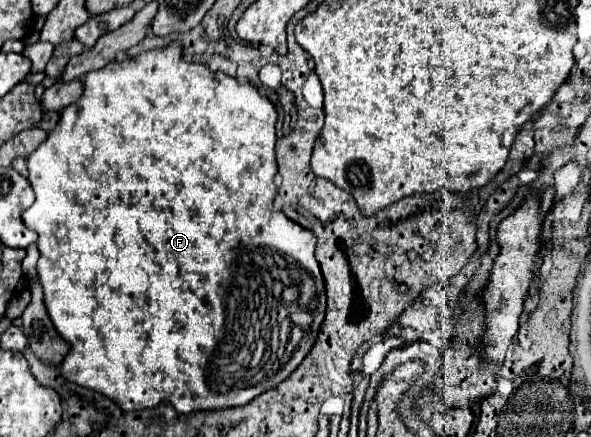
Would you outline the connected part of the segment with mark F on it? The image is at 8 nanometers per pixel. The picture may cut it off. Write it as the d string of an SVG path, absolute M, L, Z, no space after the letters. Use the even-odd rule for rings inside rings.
M170 44L168 48L162 48L162 50L150 50L150 52L144 52L136 58L130 58L126 62L112 62L108 64L106 68L100 68L96 72L90 72L84 76L84 96L74 104L74 106L68 106L62 110L62 116L60 116L60 122L58 126L48 134L48 138L28 156L28 168L30 168L30 184L34 188L34 194L36 194L36 202L22 212L22 220L26 222L26 226L30 230L36 230L38 234L38 250L40 250L40 260L38 260L38 278L42 280L42 288L44 288L44 304L46 304L46 310L58 330L58 334L70 344L70 352L66 354L60 370L62 370L62 376L68 380L68 382L76 382L78 386L84 386L88 390L96 390L98 394L104 394L108 396L108 400L116 402L122 410L126 412L132 412L132 410L146 410L146 408L154 408L162 402L166 404L172 404L176 408L178 414L190 414L190 412L200 412L200 410L226 410L226 408L238 408L238 406L246 406L248 402L252 402L256 396L264 394L266 390L272 390L276 388L280 382L284 382L300 364L302 360L306 358L308 352L296 352L296 354L278 354L278 340L276 340L276 330L278 328L270 328L270 336L268 336L268 326L276 326L274 322L274 312L278 308L278 298L282 294L282 290L286 288L286 284L302 284L302 282L312 282L314 284L314 296L318 300L316 304L316 314L314 314L314 322L312 322L312 334L318 332L322 320L324 320L324 314L326 314L326 286L324 286L324 278L322 278L322 272L320 272L320 264L314 256L314 250L316 250L316 236L310 232L310 230L304 230L300 224L288 220L288 216L282 212L282 210L276 210L272 206L272 200L278 192L278 186L274 184L274 176L276 176L276 158L274 158L274 144L276 144L276 108L274 104L262 96L258 92L256 86L252 84L240 84L236 78L228 76L228 74L222 74L222 72L212 72L208 70L206 66L202 64L186 64L182 62L182 54L180 54L180 46L178 44ZM290 274L298 274L298 280L292 280Z

